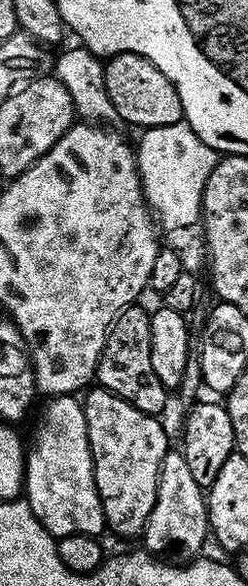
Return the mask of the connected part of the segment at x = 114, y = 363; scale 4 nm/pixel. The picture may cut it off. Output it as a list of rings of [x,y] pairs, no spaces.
[[[135,302],[122,309],[121,314],[111,324],[110,331],[106,334],[106,344],[102,347],[98,359],[96,380],[101,387],[124,398],[124,402],[136,406],[136,410],[149,416],[161,417],[166,408],[168,389],[152,371],[150,312],[142,309],[140,305],[141,303]]]

